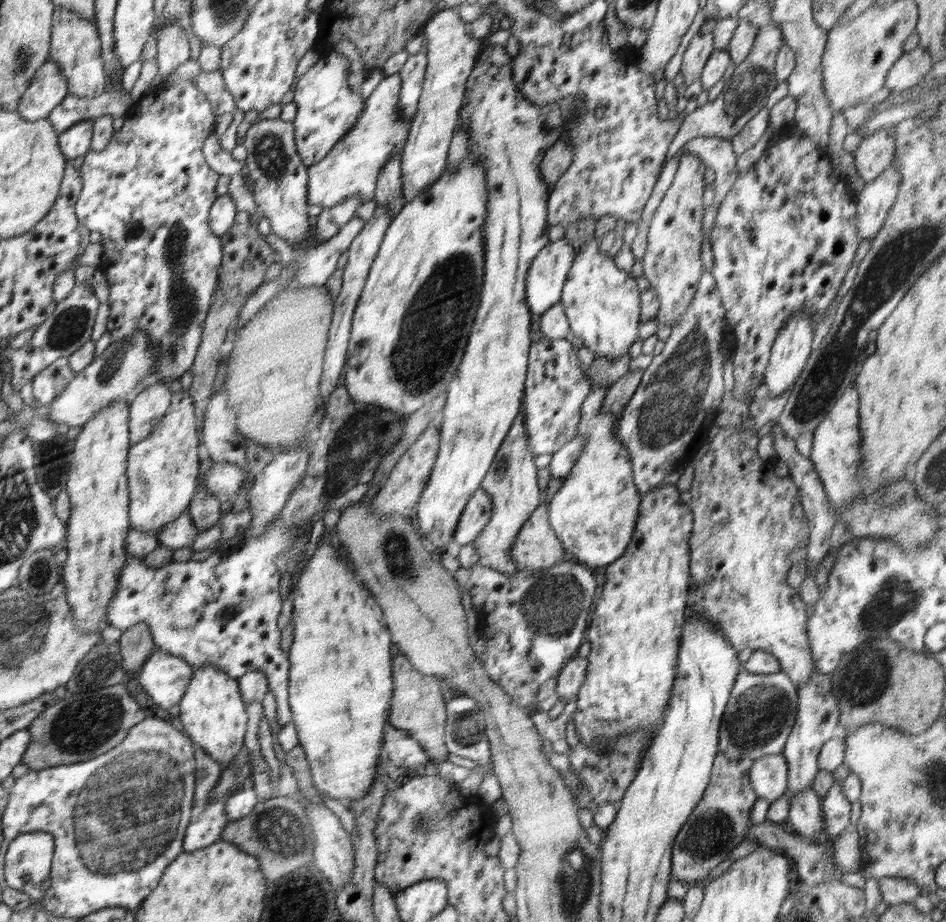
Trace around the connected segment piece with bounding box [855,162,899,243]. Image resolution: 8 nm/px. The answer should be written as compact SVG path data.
M894 162L873 182L866 183L856 202L858 240L873 239L888 216L899 189L899 177Z

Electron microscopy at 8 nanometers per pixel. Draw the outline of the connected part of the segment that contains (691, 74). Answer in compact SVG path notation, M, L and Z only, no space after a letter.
M698 32L692 38L690 45L686 48L686 52L684 52L684 59L680 70L680 73L684 75L684 84L686 86L700 80L704 66L714 50L711 32Z

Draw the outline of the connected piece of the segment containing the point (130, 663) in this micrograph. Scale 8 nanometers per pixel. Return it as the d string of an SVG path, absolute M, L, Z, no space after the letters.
M136 623L126 629L118 640L126 678L135 678L142 665L156 649L148 623Z

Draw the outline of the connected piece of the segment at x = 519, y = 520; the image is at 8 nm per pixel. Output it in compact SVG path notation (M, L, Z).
M524 405L518 409L512 427L502 441L502 445L495 454L495 459L480 484L480 488L492 497L493 514L488 525L472 543L476 546L480 564L488 565L492 569L503 572L503 574L511 574L511 576L518 571L518 566L511 560L509 549L524 522L541 503L541 492L536 475L538 468L534 463L534 453L530 451L530 445L528 445L528 431L524 427L524 409L522 408Z

